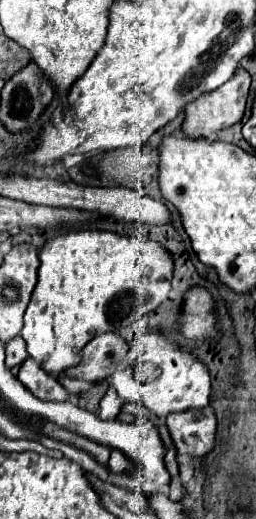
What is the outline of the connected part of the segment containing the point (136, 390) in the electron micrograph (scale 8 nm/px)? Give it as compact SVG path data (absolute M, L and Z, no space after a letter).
M157 331L139 335L133 341L129 355L117 365L115 373L111 375L111 385L123 401L143 403L157 417L209 407L211 383L207 367L191 353L181 351L171 337Z

